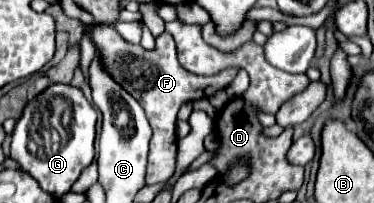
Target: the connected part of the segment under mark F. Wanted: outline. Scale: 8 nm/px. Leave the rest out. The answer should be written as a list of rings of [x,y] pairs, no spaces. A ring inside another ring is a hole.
[[[94,26],[90,34],[96,48],[100,50],[100,56],[104,58],[104,64],[108,66],[108,72],[140,102],[140,106],[144,108],[150,120],[152,140],[150,140],[150,152],[148,152],[146,184],[166,182],[176,168],[176,114],[180,106],[186,102],[214,96],[216,90],[226,88],[234,80],[238,70],[236,68],[224,70],[216,76],[198,76],[184,70],[178,62],[174,40],[168,32],[156,36],[154,50],[144,50],[142,46],[132,46],[130,42],[124,42],[114,28]]]

